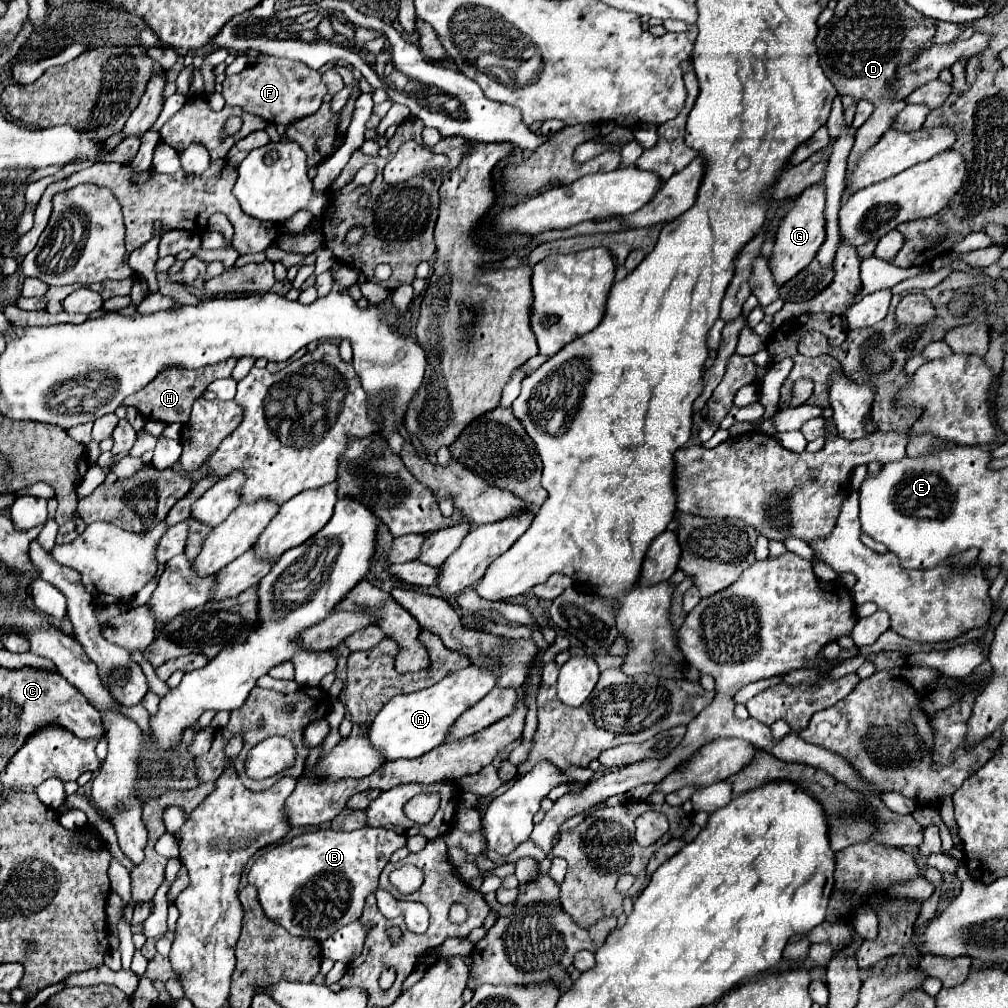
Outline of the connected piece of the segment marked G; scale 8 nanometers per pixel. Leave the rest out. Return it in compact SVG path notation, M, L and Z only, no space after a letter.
M817 183L805 189L793 209L781 219L777 235L775 235L775 247L773 247L773 259L769 263L769 269L775 277L775 283L781 287L785 281L789 281L793 275L797 275L801 269L805 269L817 255L819 247L825 241L825 185Z

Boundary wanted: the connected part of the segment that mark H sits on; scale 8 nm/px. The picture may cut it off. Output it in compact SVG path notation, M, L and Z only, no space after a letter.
M225 359L223 363L205 367L205 369L195 369L195 371L187 371L187 369L167 369L163 371L155 381L151 381L145 389L141 389L139 393L131 395L125 403L133 405L145 419L159 419L165 423L187 423L189 421L189 413L191 413L191 405L193 401L207 389L207 385L219 377L229 377L233 367L235 367L235 359Z

